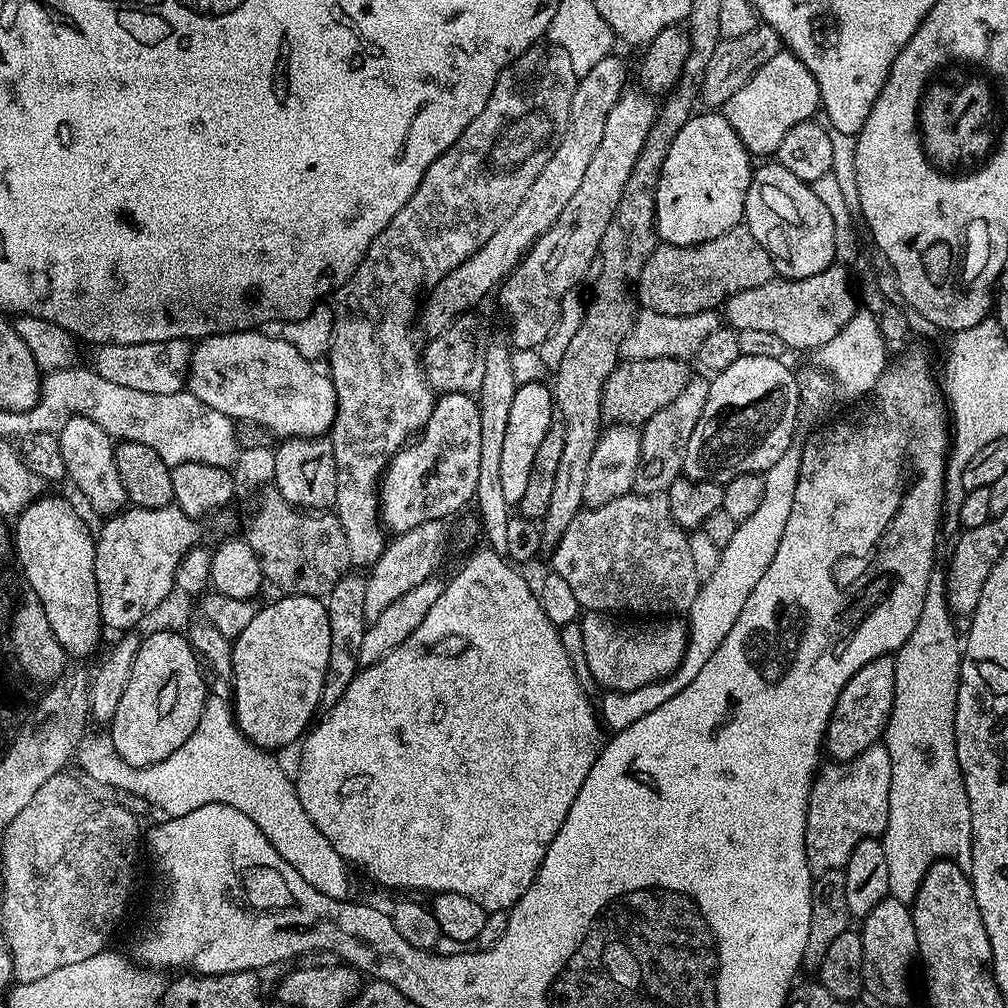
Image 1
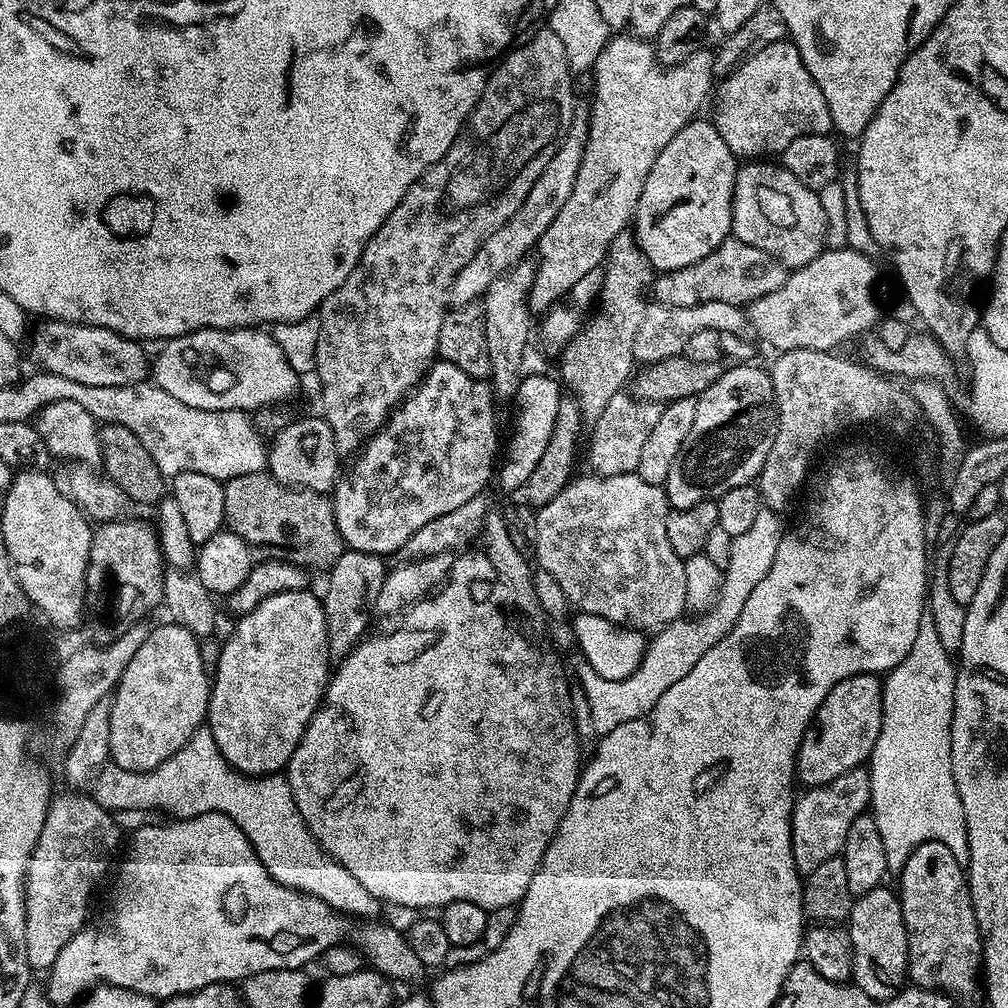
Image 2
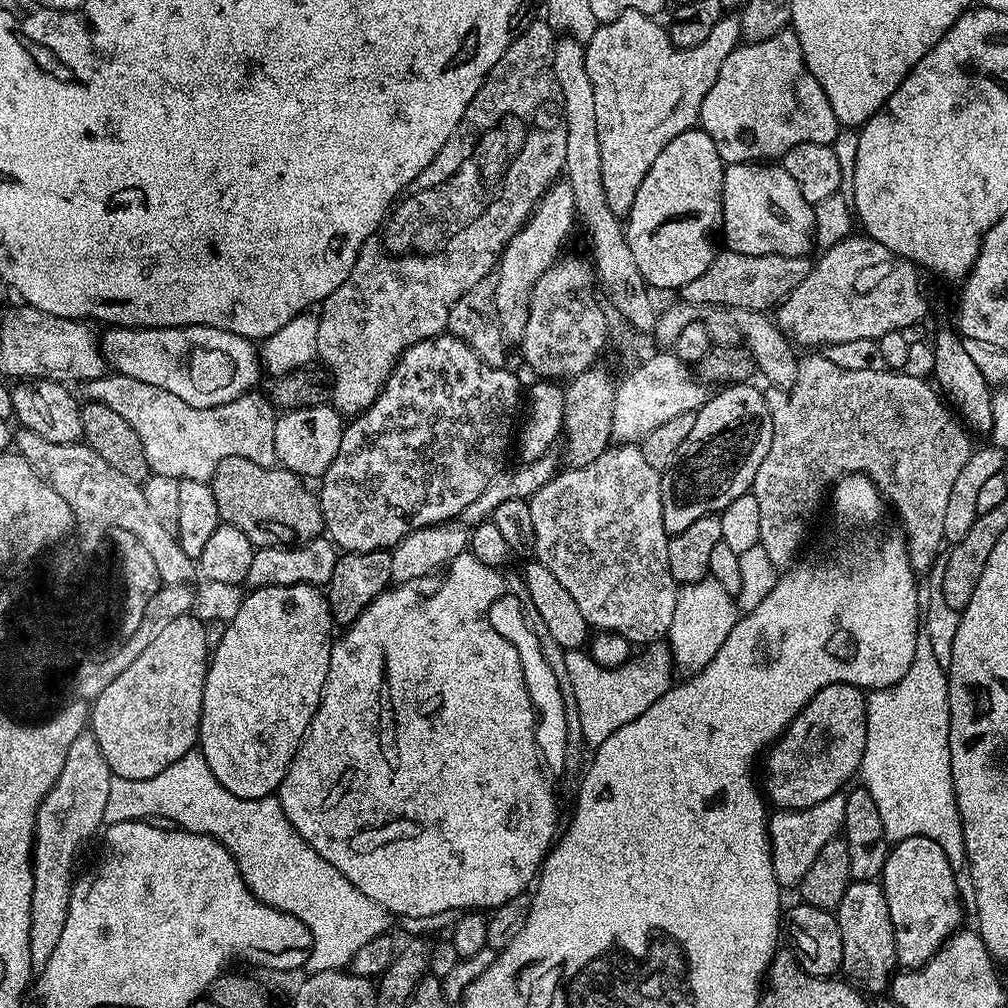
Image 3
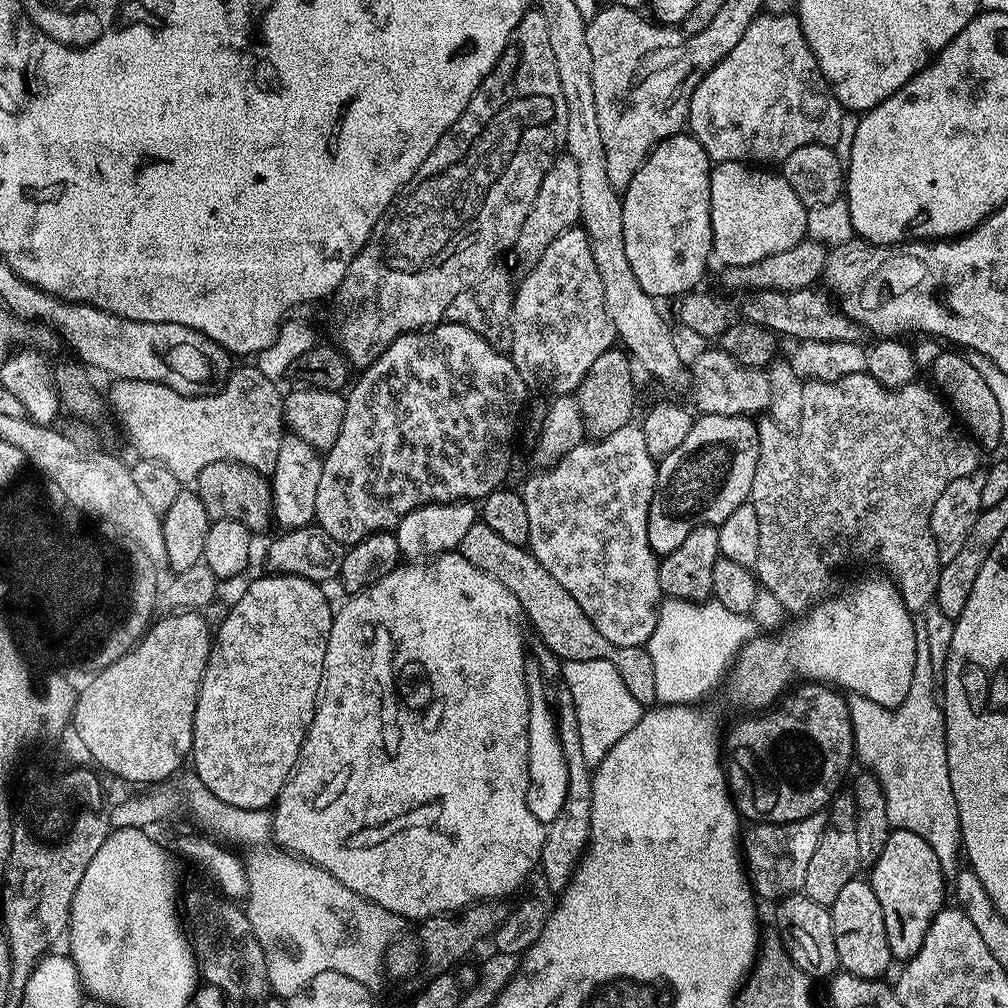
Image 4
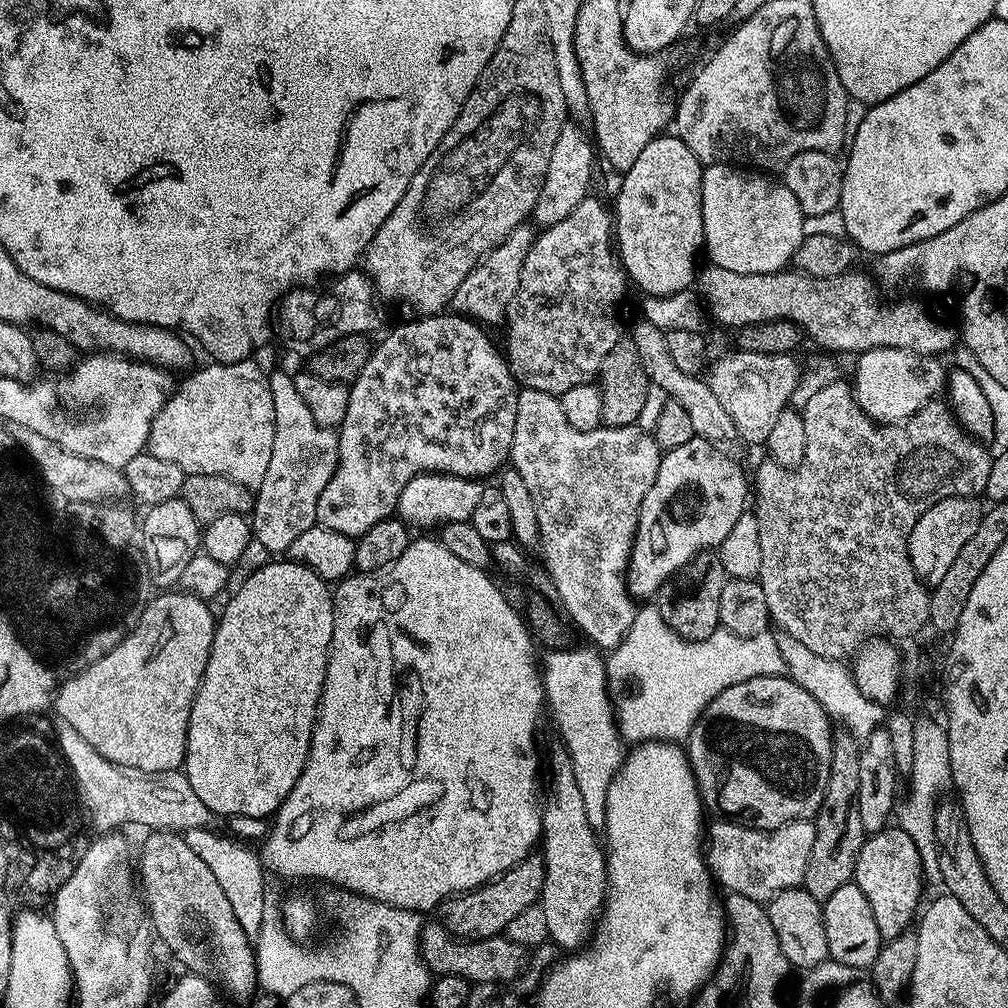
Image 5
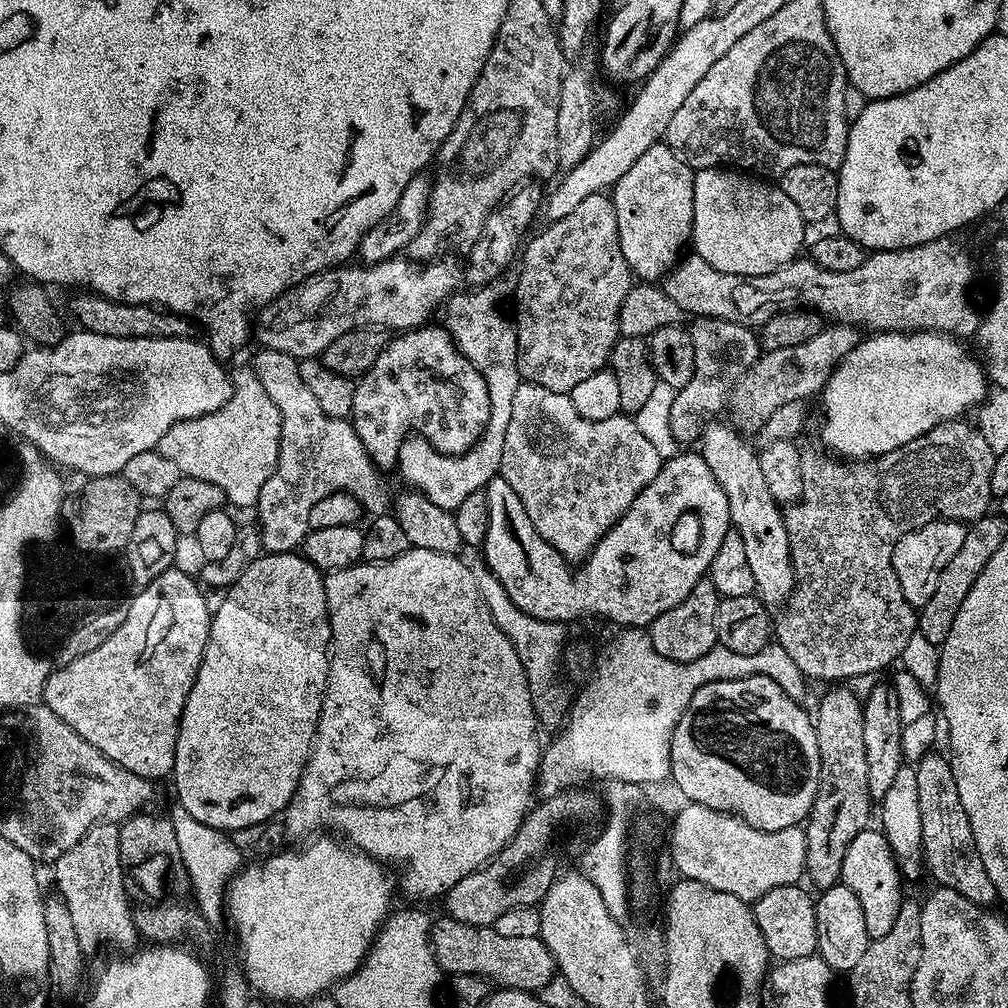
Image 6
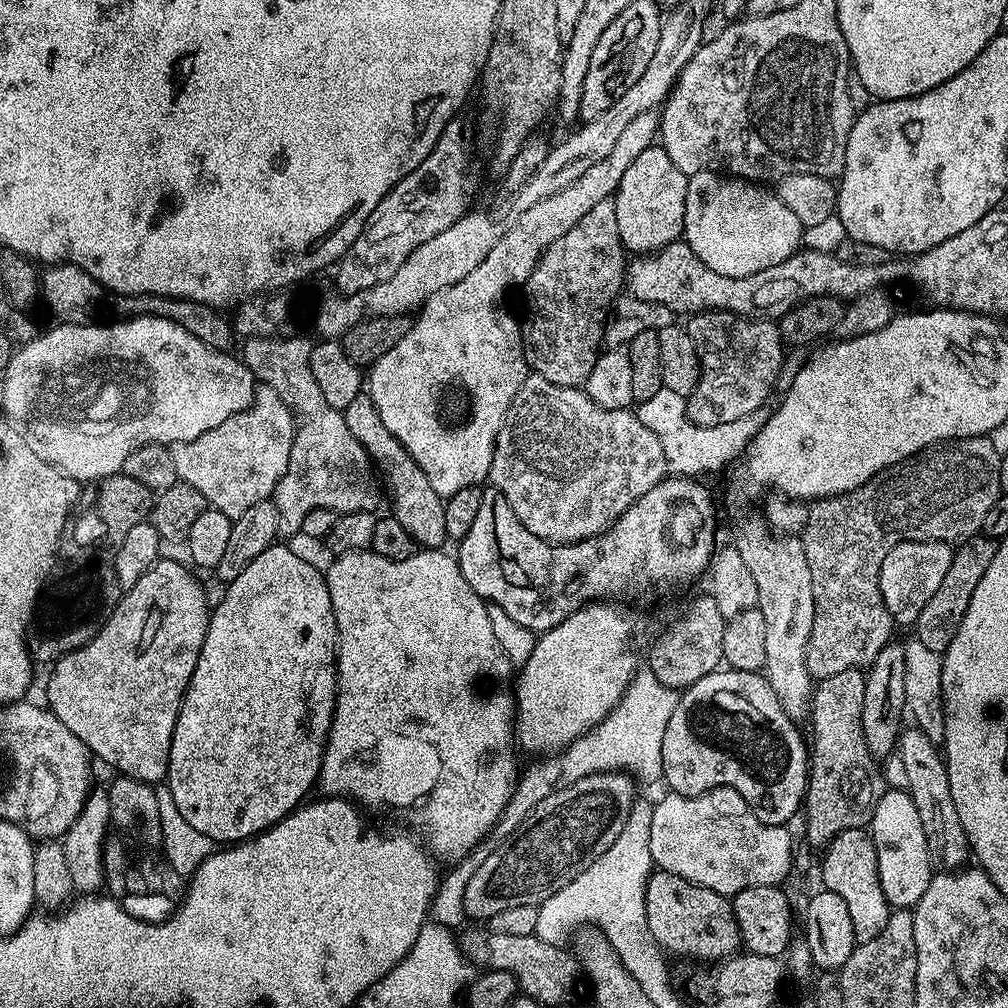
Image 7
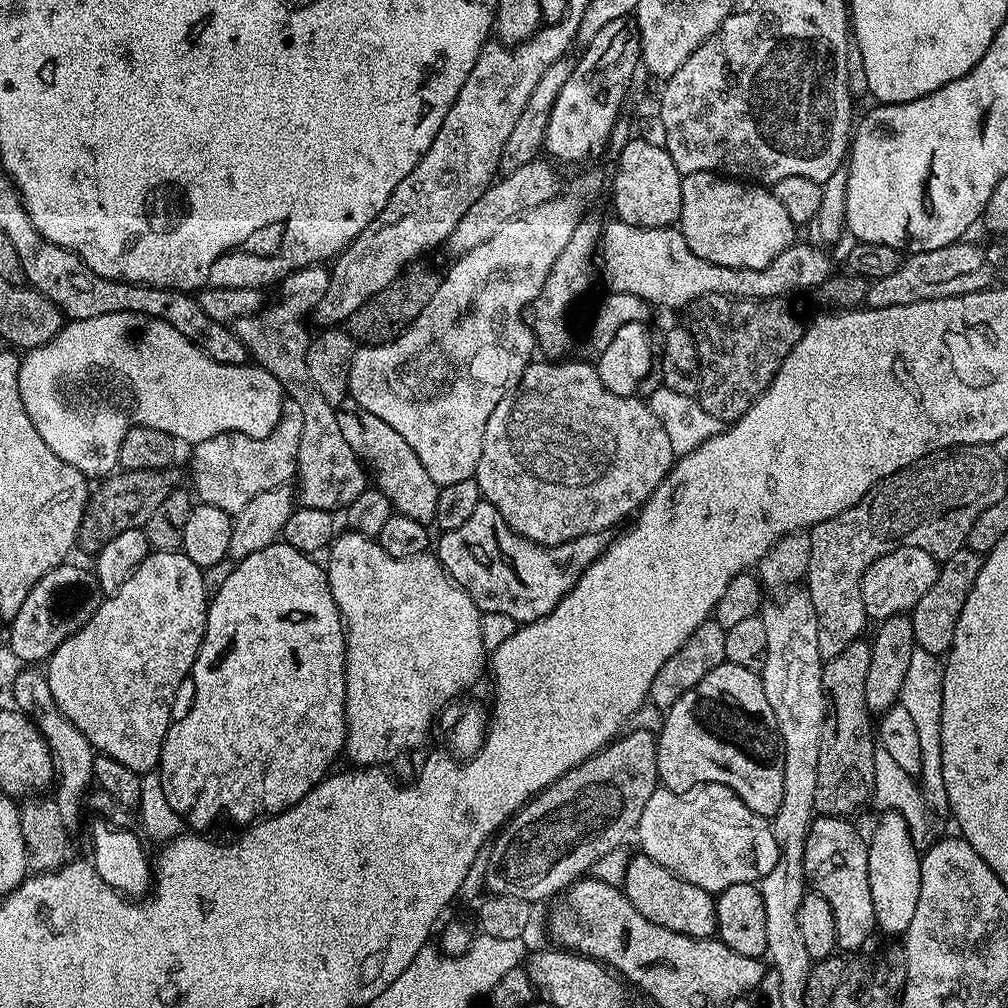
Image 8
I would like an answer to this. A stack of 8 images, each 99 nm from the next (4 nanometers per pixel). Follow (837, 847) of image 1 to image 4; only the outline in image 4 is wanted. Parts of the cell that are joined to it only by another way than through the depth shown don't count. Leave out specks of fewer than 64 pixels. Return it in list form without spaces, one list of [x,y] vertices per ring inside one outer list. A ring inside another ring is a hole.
[[[824,812],[810,814],[810,818],[802,818],[789,824],[757,823],[747,829],[746,839],[742,844],[742,852],[746,857],[746,871],[752,891],[761,901],[779,902],[785,896],[799,893],[806,882],[806,866],[810,866],[810,858],[818,846],[818,838],[822,838],[824,828],[828,825],[828,817]]]

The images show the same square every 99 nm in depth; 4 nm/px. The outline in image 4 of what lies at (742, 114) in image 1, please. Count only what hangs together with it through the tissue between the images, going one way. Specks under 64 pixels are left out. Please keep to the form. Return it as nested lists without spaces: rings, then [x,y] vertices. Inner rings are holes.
[[[761,14],[750,22],[750,30],[746,30],[746,34],[742,34],[742,39],[738,41],[738,46],[734,46],[734,50],[730,50],[730,54],[726,54],[726,58],[722,58],[722,62],[718,62],[718,66],[714,66],[709,70],[702,78],[702,82],[698,82],[698,86],[690,98],[686,128],[693,138],[704,147],[706,154],[713,162],[739,160],[741,162],[751,162],[756,166],[776,166],[786,158],[790,158],[790,154],[794,154],[794,150],[798,150],[802,146],[821,144],[827,148],[832,148],[836,144],[839,145],[841,143],[840,135],[842,134],[842,118],[844,114],[845,109],[841,108],[838,98],[832,92],[832,87],[828,85],[826,78],[822,74],[814,54],[808,49],[808,43],[800,25],[799,15],[785,14],[774,16]]]

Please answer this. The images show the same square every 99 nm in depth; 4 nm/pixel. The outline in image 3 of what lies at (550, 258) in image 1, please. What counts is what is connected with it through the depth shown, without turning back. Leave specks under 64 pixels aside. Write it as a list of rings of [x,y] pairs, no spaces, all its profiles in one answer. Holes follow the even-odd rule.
[[[626,10],[622,14],[618,14],[618,18],[603,21],[594,30],[592,37],[584,44],[586,74],[590,74],[590,86],[594,86],[594,118],[598,122],[598,142],[602,150],[602,186],[606,192],[610,210],[614,210],[617,214],[627,214],[630,210],[630,206],[634,202],[634,194],[638,194],[638,186],[642,186],[642,178],[646,178],[646,170],[650,170],[654,158],[658,158],[658,154],[662,154],[665,146],[674,138],[678,138],[678,134],[697,127],[700,119],[702,98],[706,98],[706,93],[710,91],[710,86],[714,86],[714,78],[718,78],[718,70],[722,70],[722,62],[726,62],[726,58],[730,58],[730,54],[742,40],[740,18],[736,14],[721,16],[718,23],[714,26],[714,30],[710,30],[710,38],[706,38],[706,42],[702,42],[698,46],[690,46],[689,48],[674,47],[672,39],[668,37],[667,27],[663,23],[660,25],[658,21],[659,19],[650,17],[645,12]]]

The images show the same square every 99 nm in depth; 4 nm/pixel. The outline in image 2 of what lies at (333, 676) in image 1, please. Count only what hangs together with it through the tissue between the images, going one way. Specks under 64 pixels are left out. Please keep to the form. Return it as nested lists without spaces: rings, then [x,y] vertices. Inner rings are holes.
[[[346,550],[338,558],[338,562],[334,562],[332,568],[327,569],[328,585],[322,591],[322,603],[324,606],[324,617],[326,618],[326,642],[328,643],[329,661],[339,662],[345,660],[351,652],[365,639],[366,633],[369,631],[368,623],[374,617],[374,609],[378,594],[382,594],[382,586],[384,585],[384,577],[386,575],[385,557],[375,556],[369,552],[354,552]]]

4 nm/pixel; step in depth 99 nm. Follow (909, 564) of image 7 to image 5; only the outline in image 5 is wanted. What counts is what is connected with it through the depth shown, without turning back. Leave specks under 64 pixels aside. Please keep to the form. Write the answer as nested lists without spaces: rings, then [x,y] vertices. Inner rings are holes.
[[[971,496],[942,498],[929,506],[926,514],[918,518],[918,522],[914,522],[914,530],[908,539],[908,557],[918,579],[929,586],[942,582],[942,577],[945,576],[947,568],[954,563],[958,550],[962,550],[970,534],[978,530],[978,522],[982,515],[980,502]]]

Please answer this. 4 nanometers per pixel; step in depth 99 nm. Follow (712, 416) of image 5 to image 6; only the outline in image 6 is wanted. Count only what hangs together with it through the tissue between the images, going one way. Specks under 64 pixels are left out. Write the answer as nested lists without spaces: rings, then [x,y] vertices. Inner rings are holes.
[[[720,422],[705,424],[698,441],[698,451],[726,494],[732,528],[746,545],[746,558],[750,561],[750,570],[754,573],[756,583],[755,595],[769,610],[783,609],[796,586],[784,512],[781,505],[776,503],[774,494],[770,494],[770,486],[766,486],[757,449],[752,449],[731,423],[716,423]]]

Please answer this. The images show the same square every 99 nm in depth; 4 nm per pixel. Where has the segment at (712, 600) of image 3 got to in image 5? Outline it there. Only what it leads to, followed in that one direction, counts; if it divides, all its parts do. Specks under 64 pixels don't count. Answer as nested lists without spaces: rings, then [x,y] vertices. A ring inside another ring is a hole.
[[[652,602],[645,604],[637,611],[623,642],[606,656],[609,685],[633,680],[640,687],[640,692],[628,692],[614,704],[618,731],[629,745],[650,740],[683,741],[700,711],[722,690],[750,678],[785,675],[775,635],[742,638],[719,627],[705,640],[681,640],[661,618],[659,607]]]

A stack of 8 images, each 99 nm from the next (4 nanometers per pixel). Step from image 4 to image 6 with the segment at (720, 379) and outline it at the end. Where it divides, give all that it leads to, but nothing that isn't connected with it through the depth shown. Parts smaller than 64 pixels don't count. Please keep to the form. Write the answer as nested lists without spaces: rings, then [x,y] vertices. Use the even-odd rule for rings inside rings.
[[[832,322],[814,334],[814,338],[802,342],[802,346],[786,346],[782,350],[764,352],[753,364],[743,369],[744,377],[732,385],[731,423],[745,433],[755,433],[762,429],[770,414],[786,402],[804,400],[815,392],[816,395],[821,393],[832,371],[840,365],[842,358],[846,358],[846,354],[850,354],[850,350],[854,350],[854,346],[860,344],[861,339],[861,329],[856,325]]]

